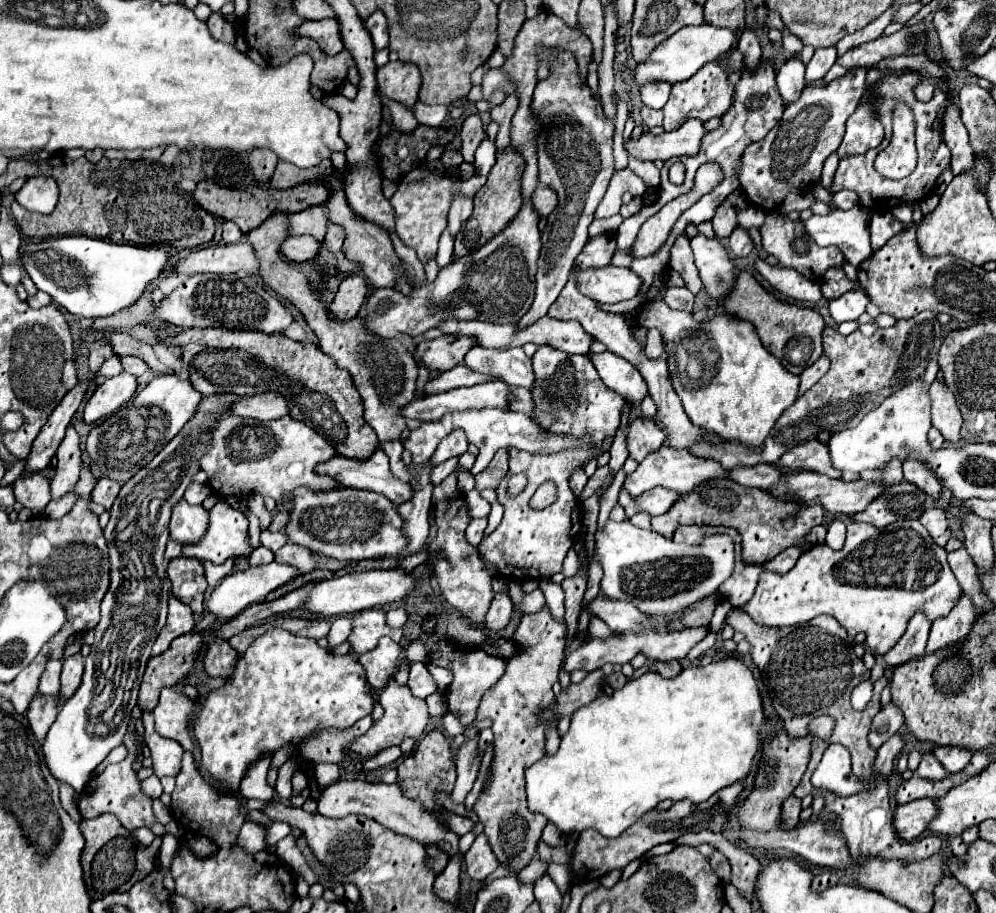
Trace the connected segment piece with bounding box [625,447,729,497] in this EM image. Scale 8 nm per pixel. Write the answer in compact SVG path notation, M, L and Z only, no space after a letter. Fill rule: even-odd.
M661 447L659 451L655 451L653 455L647 455L647 459L643 459L643 463L635 469L635 473L631 473L625 479L625 489L629 491L631 497L639 497L641 493L661 485L679 493L689 493L695 487L699 487L705 481L711 479L729 479L729 471L721 467L721 463L715 463L713 459L703 459L693 455L687 449L671 449L671 447Z

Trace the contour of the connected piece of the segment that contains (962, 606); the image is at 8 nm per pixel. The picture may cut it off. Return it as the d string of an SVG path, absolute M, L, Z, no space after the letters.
M961 593L959 601L949 611L949 615L933 621L929 641L927 641L927 653L933 653L937 649L951 647L951 645L963 641L963 637L967 637L971 623L975 621L975 617L977 617L977 607L975 607L973 599L967 593Z

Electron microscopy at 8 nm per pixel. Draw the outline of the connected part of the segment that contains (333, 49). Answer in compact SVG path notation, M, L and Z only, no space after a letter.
M337 19L305 21L303 27L299 27L299 35L311 35L327 55L337 55L339 51L343 51L343 39Z

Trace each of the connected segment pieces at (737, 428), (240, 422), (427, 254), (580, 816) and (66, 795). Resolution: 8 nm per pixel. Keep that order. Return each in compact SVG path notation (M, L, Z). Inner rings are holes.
M657 275L647 292L649 303L639 311L639 325L655 327L661 331L671 383L685 407L685 413L697 427L701 427L709 433L715 433L725 441L741 441L751 447L759 447L763 443L763 439L769 435L775 419L783 413L783 409L787 409L797 399L795 391L799 389L799 377L789 373L781 365L781 361L775 359L761 345L751 323L739 321L725 313L719 313L711 319L705 319L705 321L693 325L693 319L689 319L689 313L669 309L669 305L663 301L666 290L667 287L661 275Z
M229 415L223 417L213 429L209 429L209 433L213 435L213 447L201 459L201 469L209 475L209 487L221 497L273 497L277 501L277 509L273 513L269 531L285 529L295 489L309 487L311 491L331 491L341 487L329 475L315 473L315 465L327 463L337 455L335 447L303 421L295 421L289 415L275 421L257 421Z
M427 167L413 169L399 181L397 191L391 197L391 205L395 209L395 221L397 221L397 235L407 247L415 249L421 263L427 263L435 257L437 241L447 227L447 213L449 213L449 207L451 207L455 195L461 193L461 195L473 197L485 185L485 181L487 181L487 177L483 177L483 175L473 175L467 181L463 181L459 177L453 179L447 173L443 173L443 175L433 173Z
M727 657L727 659L721 659L721 661L709 663L705 667L689 667L689 669L683 669L681 675L677 675L675 679L665 679L659 673L647 671L641 677L629 681L623 689L613 691L611 697L603 693L603 695L599 695L599 699L591 701L589 705L585 705L585 707L581 707L573 713L571 727L561 737L559 751L553 757L545 755L543 759L539 759L535 765L531 765L525 771L525 779L529 779L529 785L527 785L529 809L537 811L537 813L543 813L565 835L581 833L581 831L591 827L591 829L597 829L603 837L618 837L641 818L646 811L651 810L657 803L661 803L665 799L671 799L673 803L683 801L683 799L689 799L693 803L701 803L701 801L707 801L711 795L715 795L719 789L729 787L737 781L743 781L753 767L755 755L759 753L759 743L761 743L759 733L761 733L763 725L765 725L765 713L763 713L761 691L757 687L757 679L755 679L753 671L741 659Z
M59 783L59 787L61 787L61 805L63 805L63 809L71 815L71 819L73 819L75 823L79 823L79 821L81 821L81 815L79 815L79 811L77 811L77 807L73 805L73 795L75 795L73 787L67 785L67 783Z

